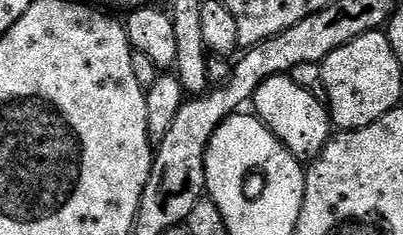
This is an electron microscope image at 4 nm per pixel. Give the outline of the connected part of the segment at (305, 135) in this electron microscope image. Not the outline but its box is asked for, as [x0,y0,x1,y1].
[250,74,334,160]

